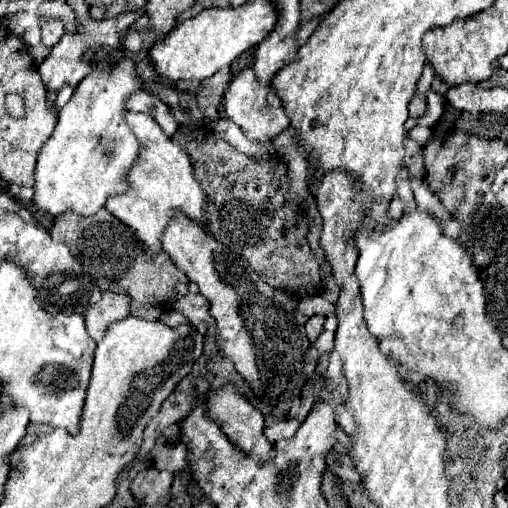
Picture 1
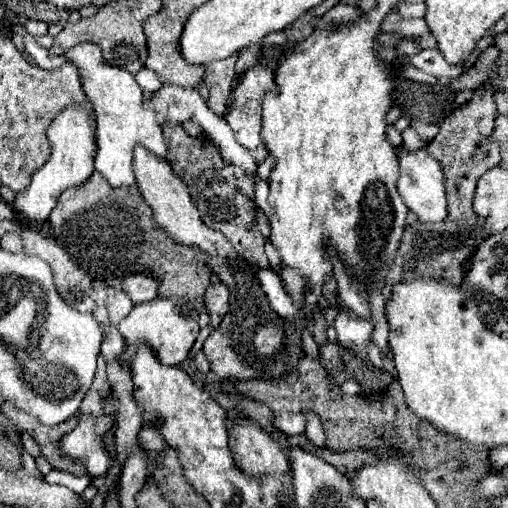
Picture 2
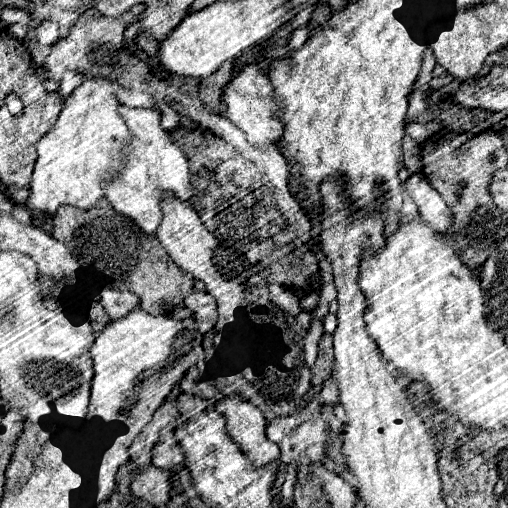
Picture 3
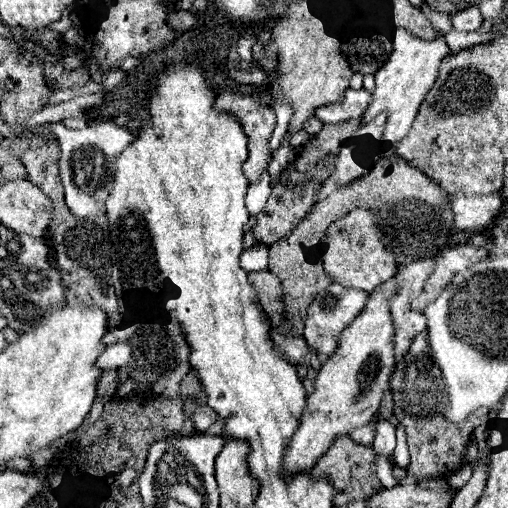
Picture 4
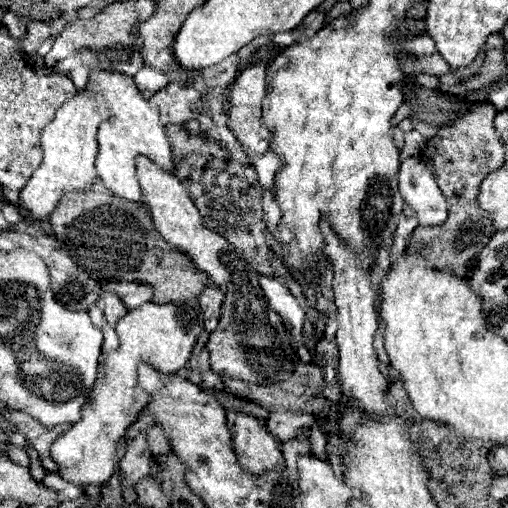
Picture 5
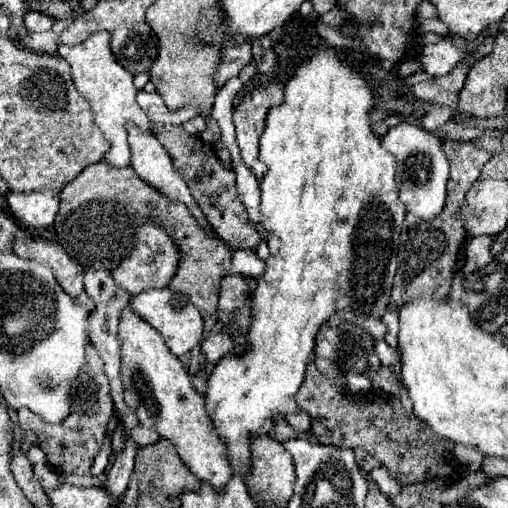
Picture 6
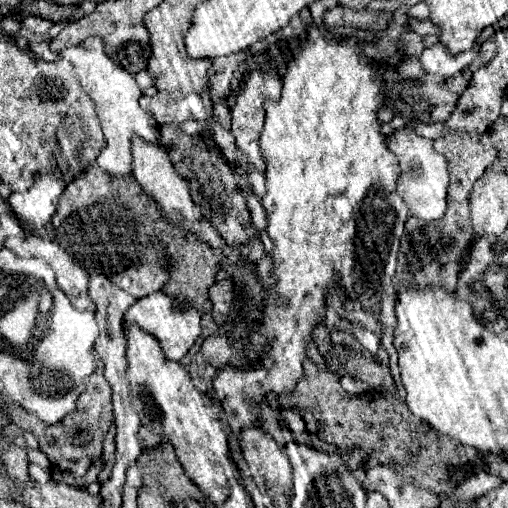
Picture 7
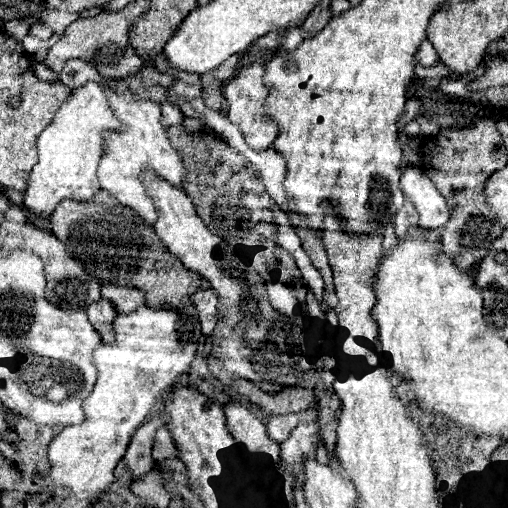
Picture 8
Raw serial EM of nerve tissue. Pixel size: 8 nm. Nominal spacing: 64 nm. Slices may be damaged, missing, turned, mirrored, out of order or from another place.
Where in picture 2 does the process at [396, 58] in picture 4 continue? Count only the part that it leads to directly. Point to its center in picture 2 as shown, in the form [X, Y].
[123, 123]

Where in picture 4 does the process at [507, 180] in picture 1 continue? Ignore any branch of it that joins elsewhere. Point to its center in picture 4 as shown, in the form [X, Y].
[20, 206]

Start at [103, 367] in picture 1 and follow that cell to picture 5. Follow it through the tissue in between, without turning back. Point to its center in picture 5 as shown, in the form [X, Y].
[164, 335]

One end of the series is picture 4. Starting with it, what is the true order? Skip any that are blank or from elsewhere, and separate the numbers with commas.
4, 6, 7, 2, 5, 8, 3, 1

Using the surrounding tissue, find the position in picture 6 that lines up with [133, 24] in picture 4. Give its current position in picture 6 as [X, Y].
[374, 24]

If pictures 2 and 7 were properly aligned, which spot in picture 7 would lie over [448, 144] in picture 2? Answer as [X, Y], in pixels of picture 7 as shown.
[448, 144]

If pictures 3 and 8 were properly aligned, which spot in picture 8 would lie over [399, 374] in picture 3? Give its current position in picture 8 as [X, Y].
[399, 374]

